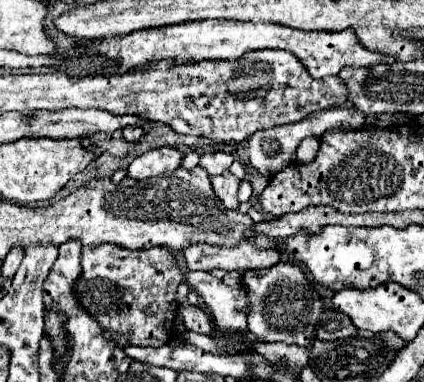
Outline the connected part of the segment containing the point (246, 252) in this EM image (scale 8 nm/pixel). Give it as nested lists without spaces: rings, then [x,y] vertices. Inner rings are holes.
[[[196,243],[184,249],[184,259],[188,269],[196,271],[248,271],[248,269],[266,269],[280,261],[280,253],[274,249],[254,249],[254,245],[236,245],[236,247],[214,247],[206,243]]]

